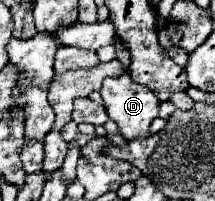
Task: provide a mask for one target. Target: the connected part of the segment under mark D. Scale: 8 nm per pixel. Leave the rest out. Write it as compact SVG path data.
M120 40L115 42L116 55L119 61L122 61L125 67L124 74L118 78L106 78L102 84L102 100L104 100L104 108L106 114L118 124L118 132L126 138L126 140L134 140L134 138L146 138L150 136L150 124L154 118L158 118L158 108L160 108L160 100L152 94L152 90L148 90L146 86L140 86L136 82L132 82L130 74L128 74L128 66L130 64L130 53L127 47Z

